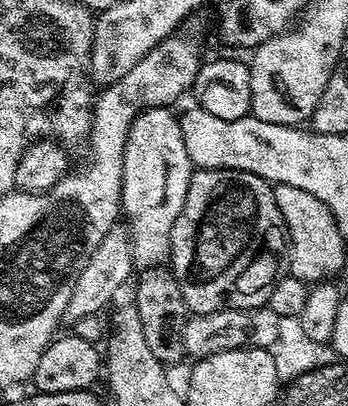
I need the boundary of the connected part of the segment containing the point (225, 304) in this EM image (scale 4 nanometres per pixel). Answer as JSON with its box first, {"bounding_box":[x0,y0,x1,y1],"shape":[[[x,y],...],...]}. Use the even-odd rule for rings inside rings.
{"bounding_box":[170,169,288,316],"shape":[[[206,169],[193,171],[190,186],[186,190],[186,202],[182,202],[182,214],[174,221],[174,230],[170,230],[170,271],[182,290],[185,309],[197,316],[222,311],[224,308],[260,308],[267,305],[272,287],[282,275],[282,261],[288,250],[288,229],[284,227],[284,216],[274,202],[273,185],[262,177],[236,169]]]}

